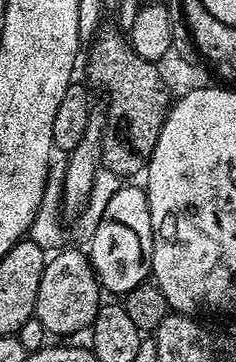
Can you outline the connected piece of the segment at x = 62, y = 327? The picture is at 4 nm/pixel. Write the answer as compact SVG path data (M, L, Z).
M68 248L57 251L56 256L45 263L42 270L42 282L38 282L38 298L34 315L53 337L72 336L75 332L91 329L96 311L102 303L102 289L92 269L92 261L83 251Z

